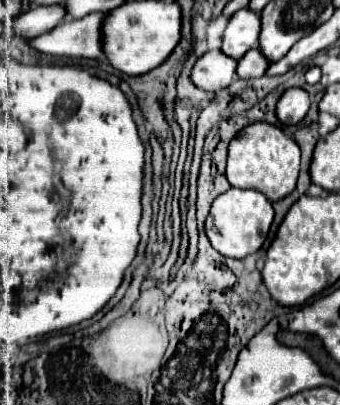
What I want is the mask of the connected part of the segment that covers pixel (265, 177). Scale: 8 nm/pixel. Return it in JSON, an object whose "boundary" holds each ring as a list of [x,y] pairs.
{"boundary":[[[251,123],[243,127],[229,143],[227,153],[227,181],[231,187],[261,191],[269,201],[287,197],[297,183],[299,175],[299,145],[271,123]]]}

